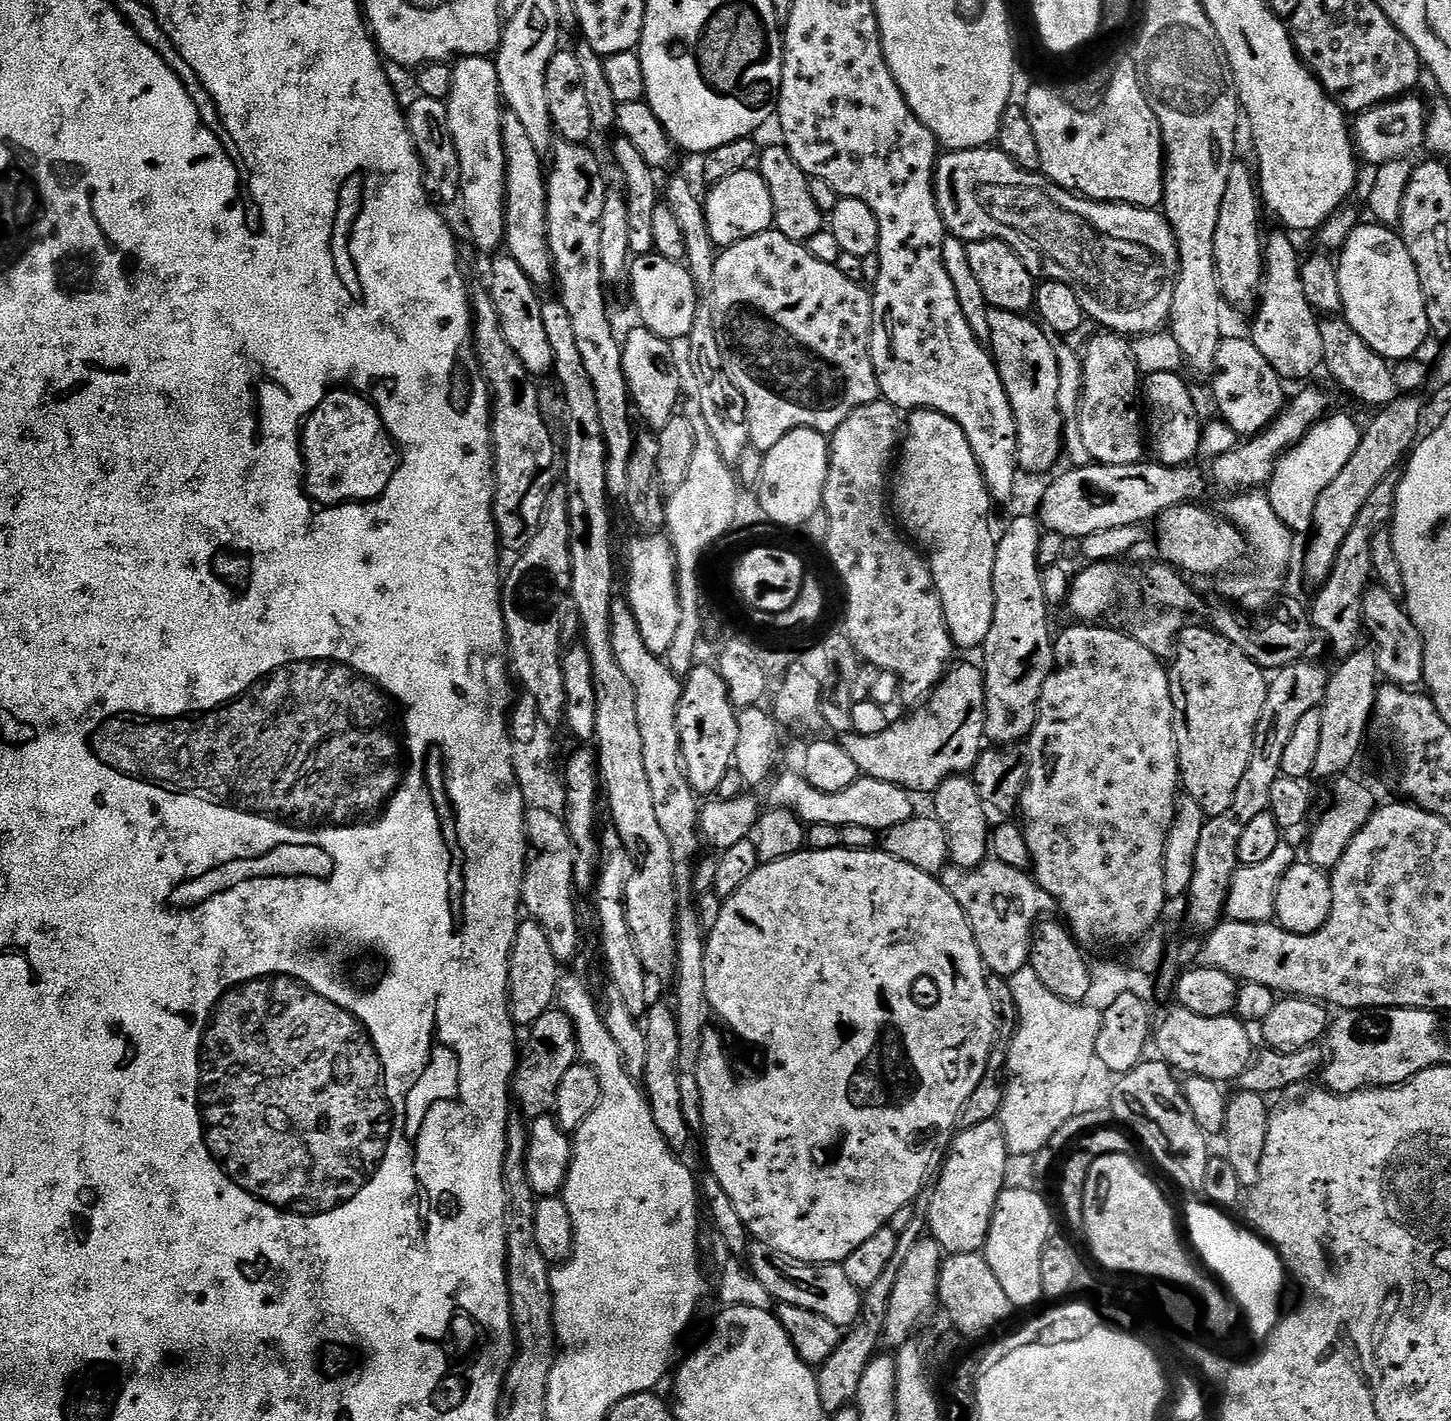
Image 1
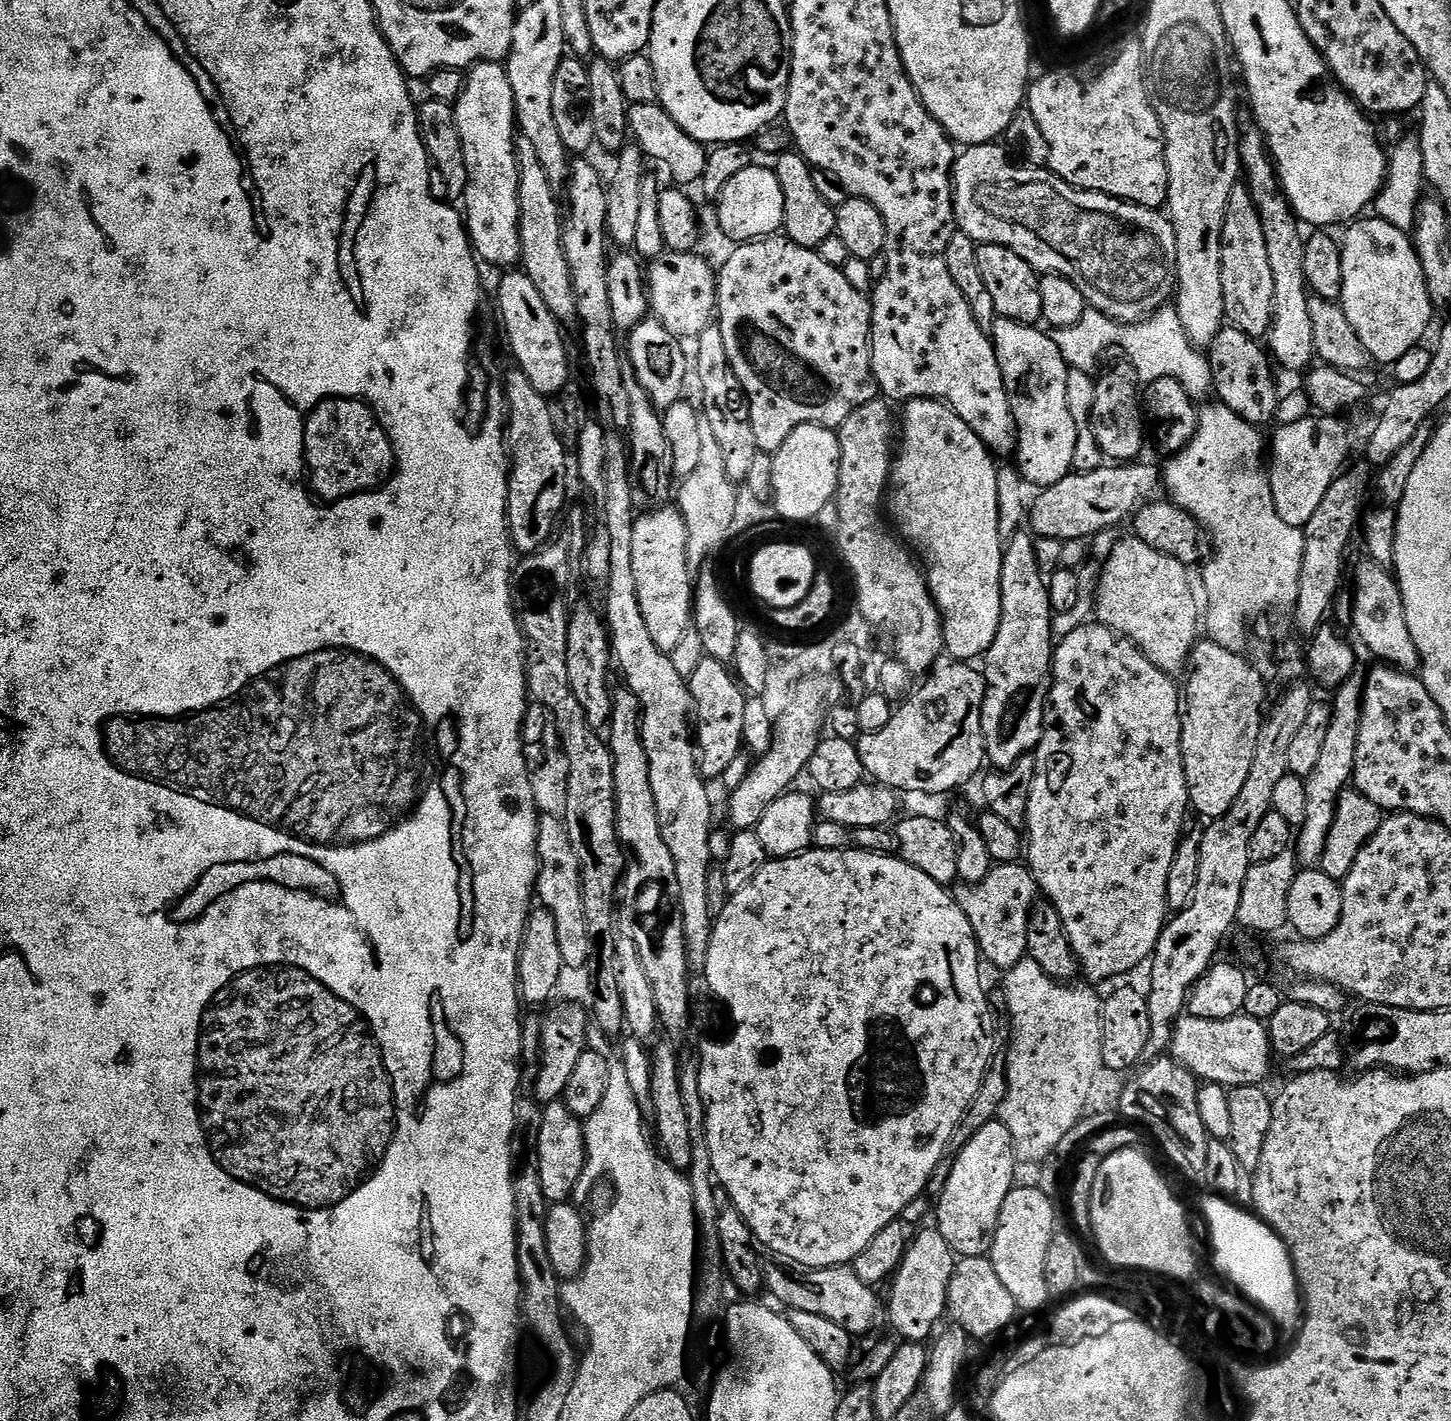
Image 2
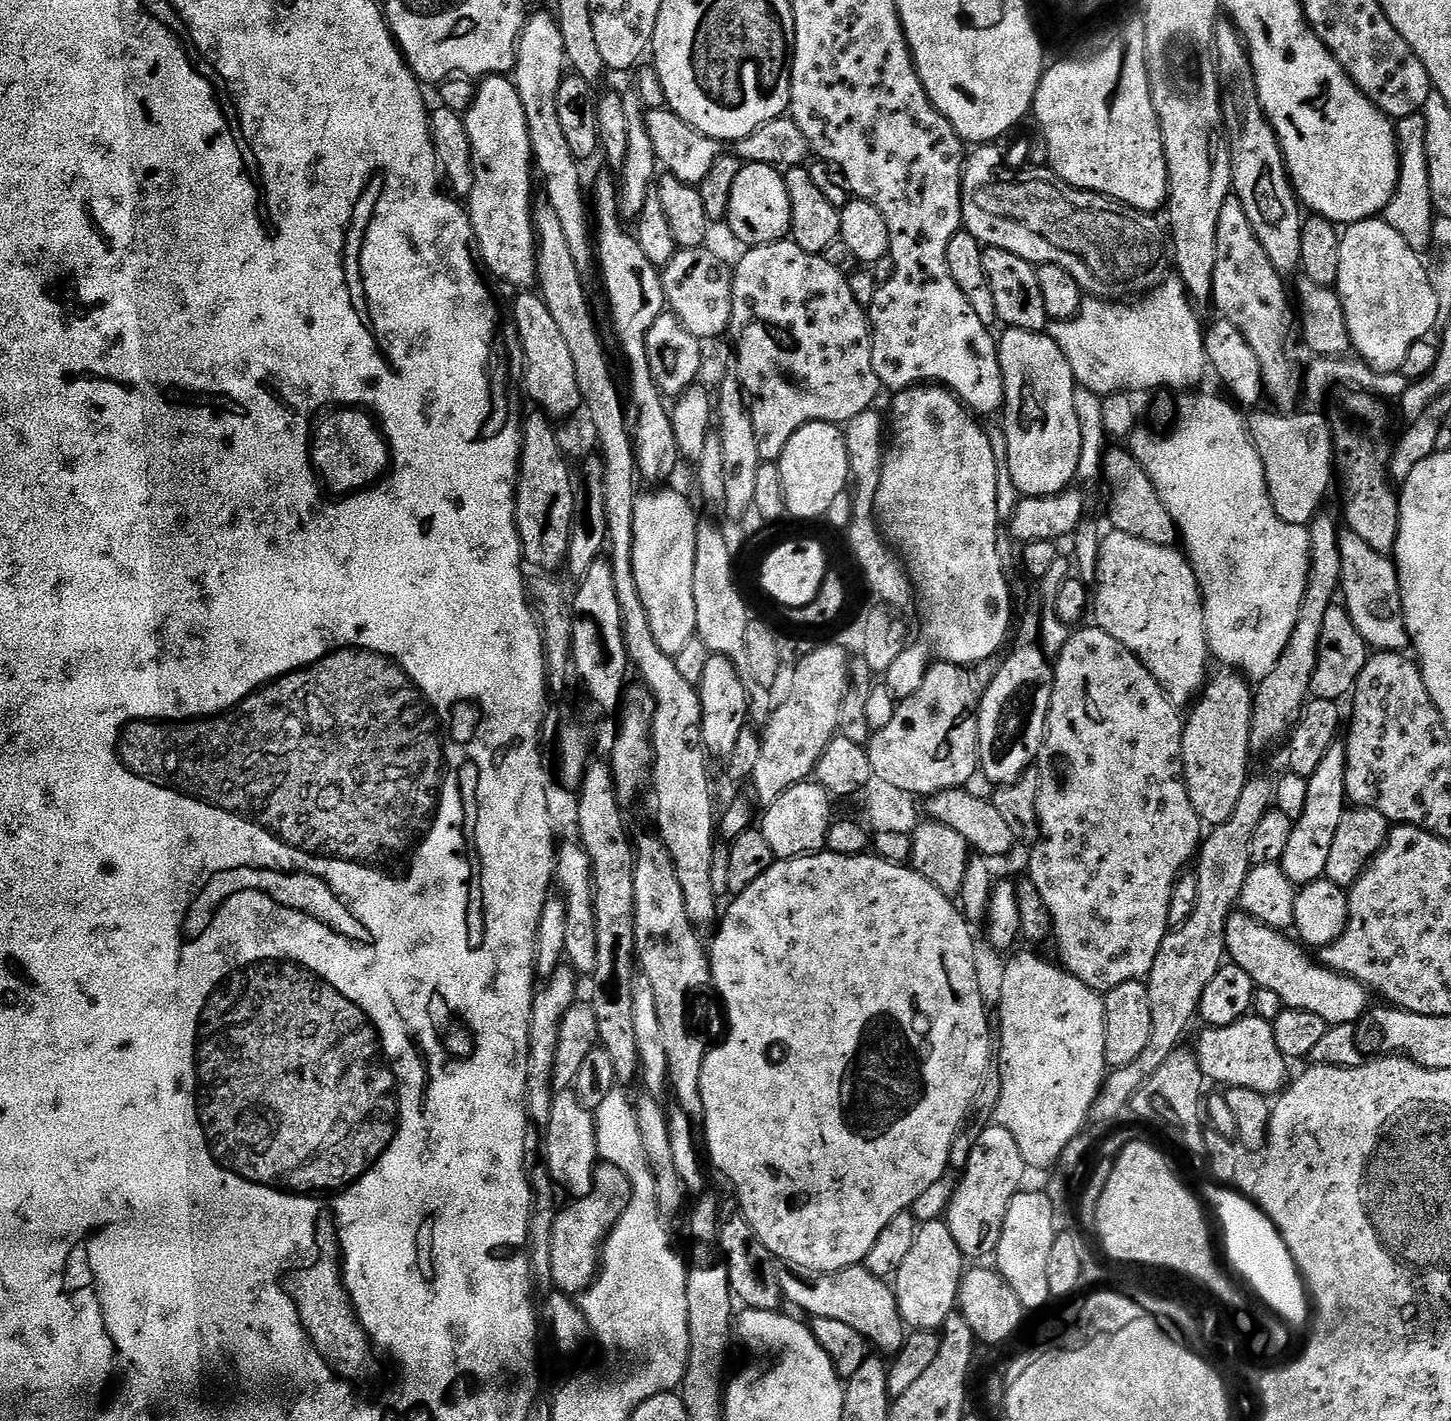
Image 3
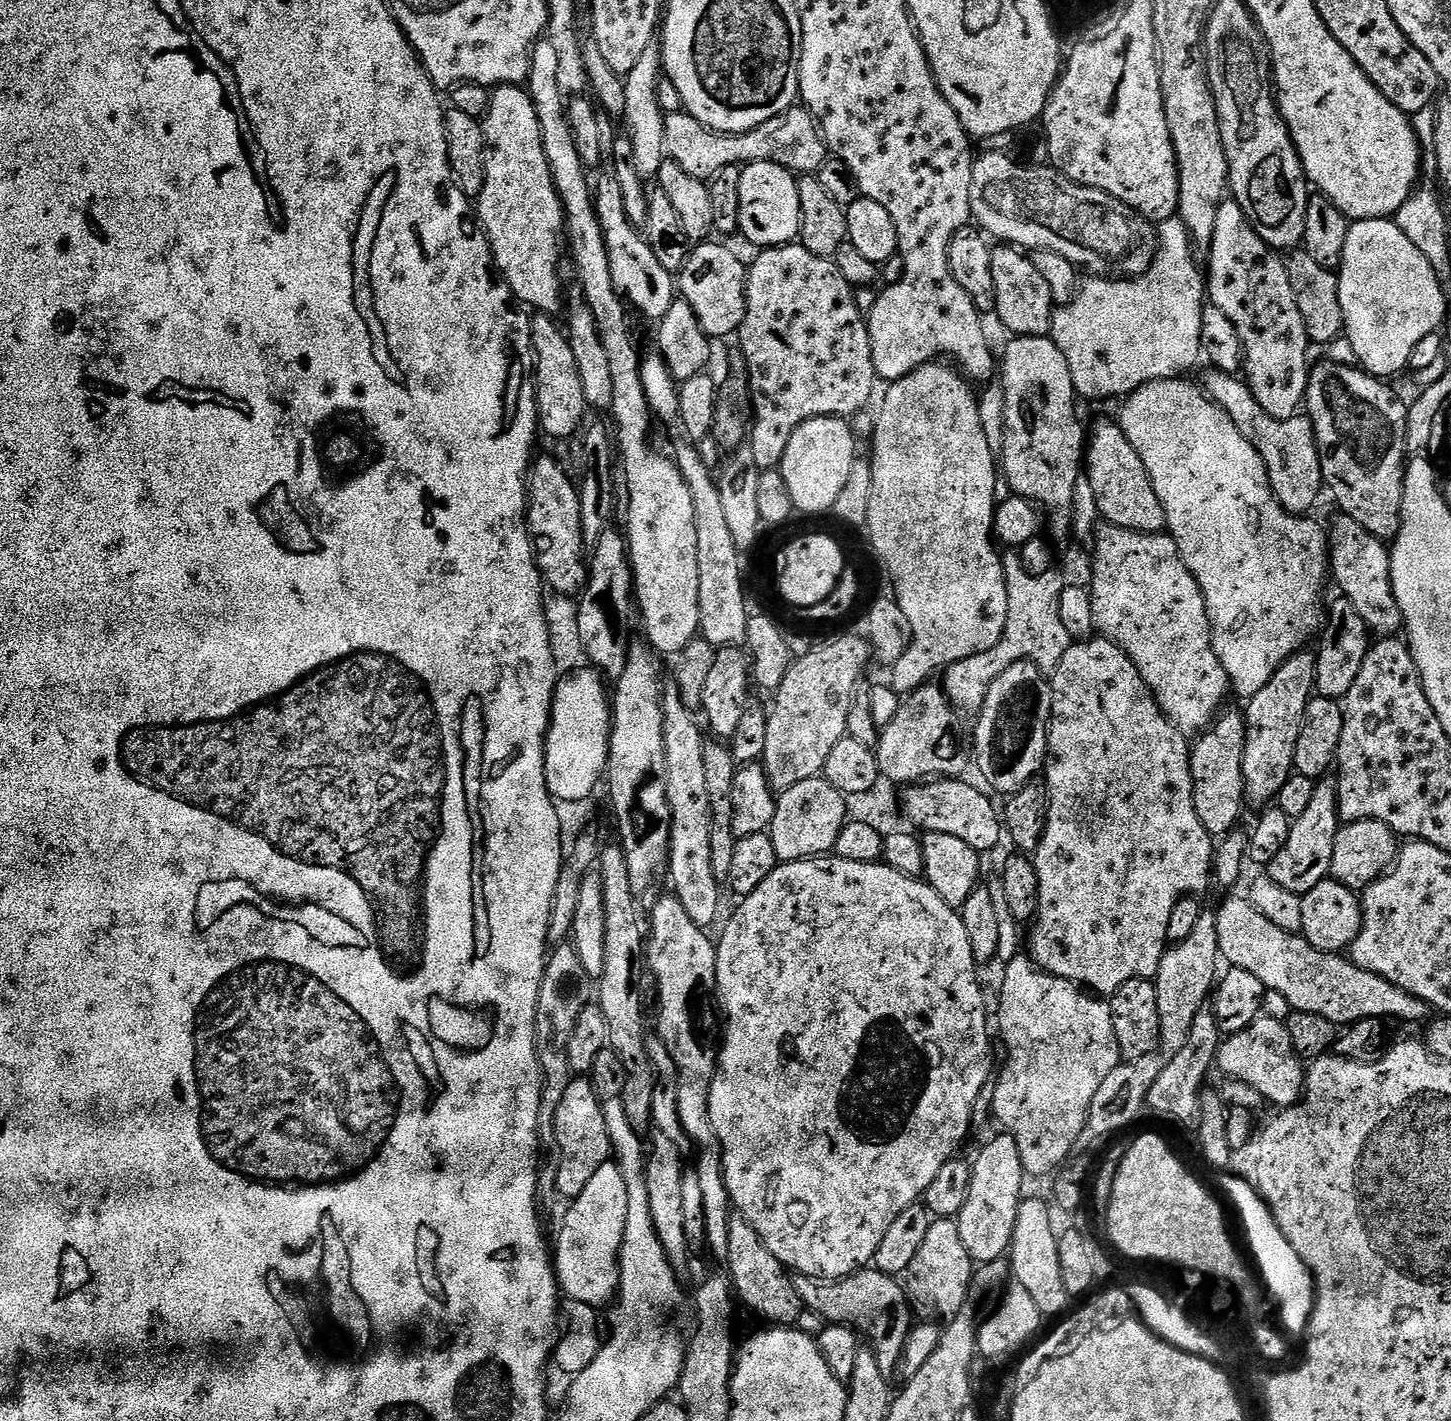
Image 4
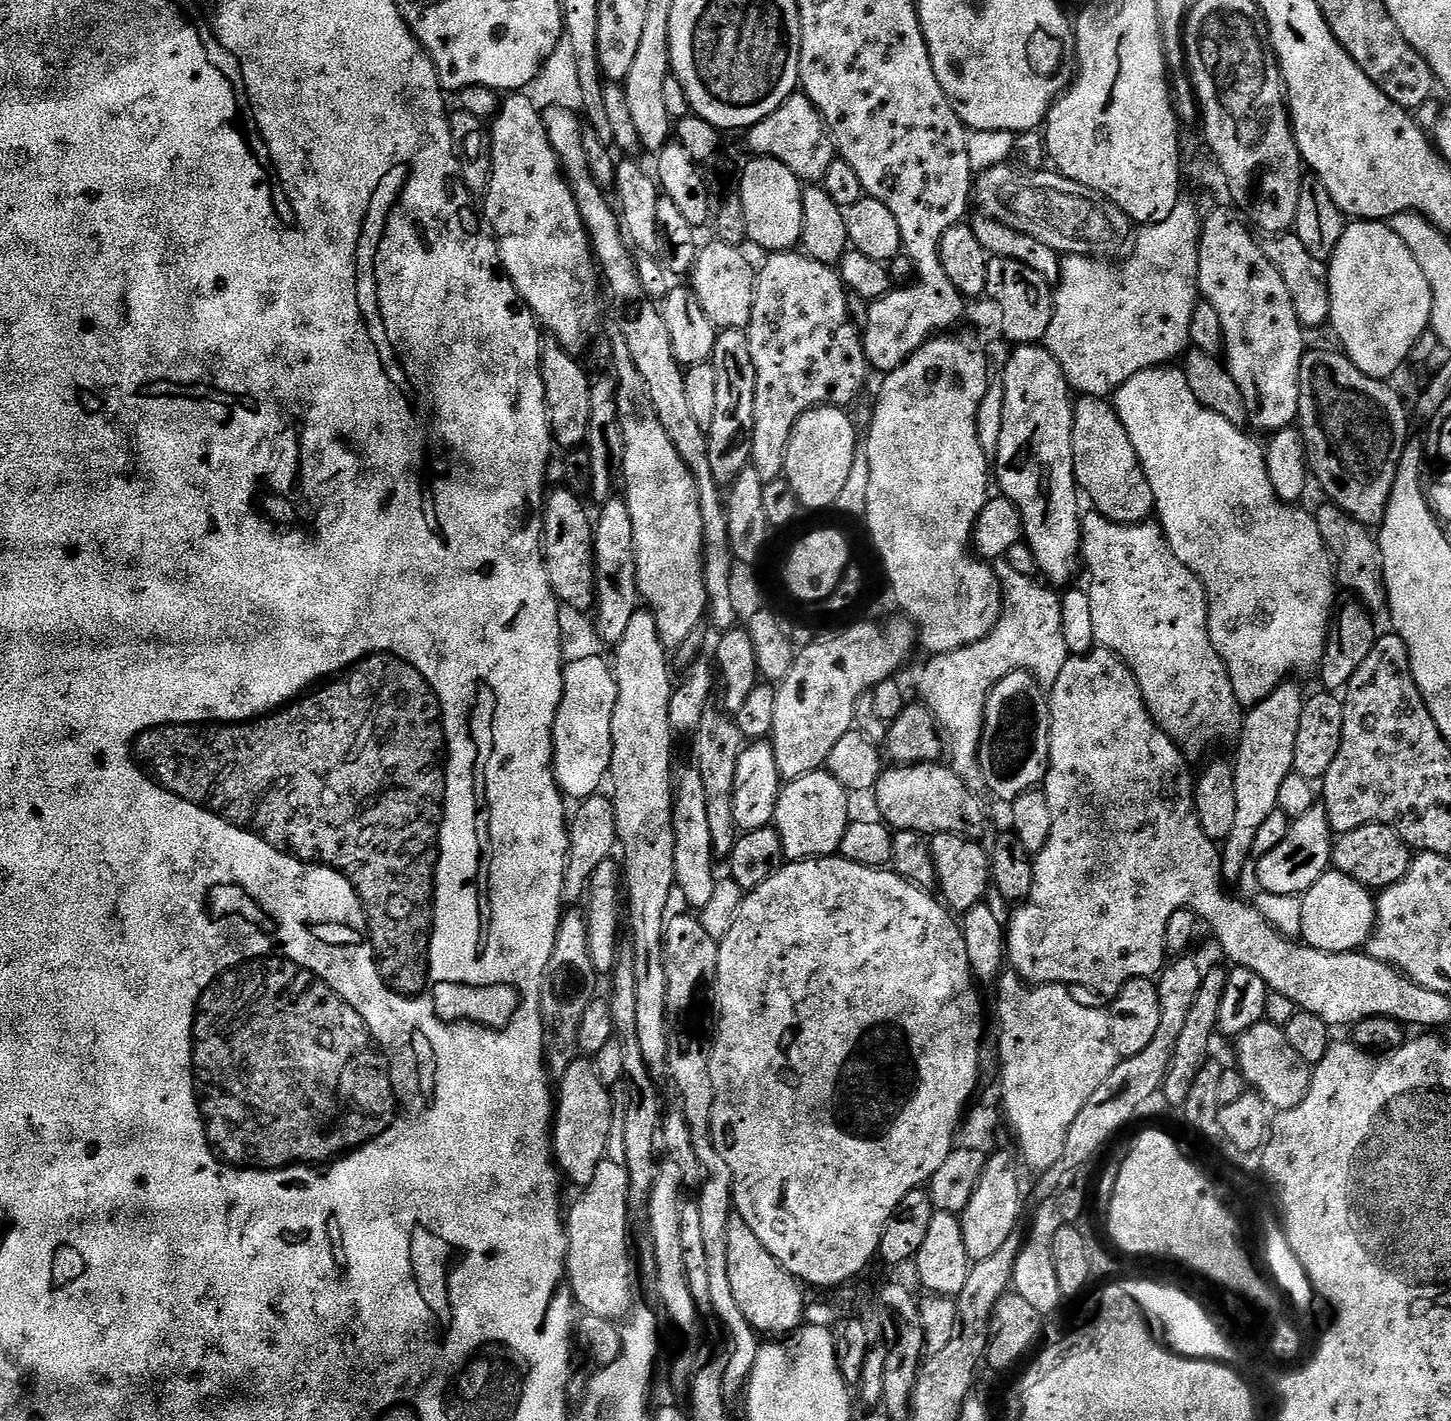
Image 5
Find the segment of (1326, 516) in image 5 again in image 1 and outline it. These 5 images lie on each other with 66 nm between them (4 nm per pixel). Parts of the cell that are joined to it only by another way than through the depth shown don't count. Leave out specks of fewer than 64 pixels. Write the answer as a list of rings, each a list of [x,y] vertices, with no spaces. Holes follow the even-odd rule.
[[[1369,587],[1362,602],[1362,628],[1372,639],[1371,647],[1376,653],[1376,671],[1387,683],[1415,689],[1424,684],[1424,643],[1422,634],[1408,616],[1407,607],[1396,600],[1386,589]]]

